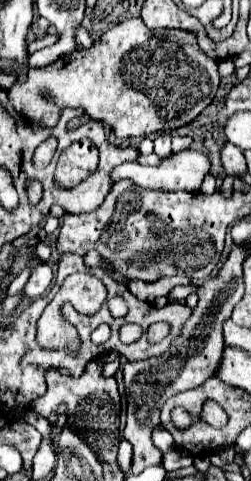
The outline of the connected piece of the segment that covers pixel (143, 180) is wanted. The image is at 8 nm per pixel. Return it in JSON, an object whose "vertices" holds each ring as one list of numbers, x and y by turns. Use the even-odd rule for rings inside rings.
{"vertices":[[185,149,181,153,173,153,171,157,163,159,157,167,143,167,139,163,121,163,115,169,111,169,111,183,117,183,121,179,129,179,143,189,197,193,203,177,209,173,209,167,211,167,211,159,205,153,191,153,189,155,189,149]]}

